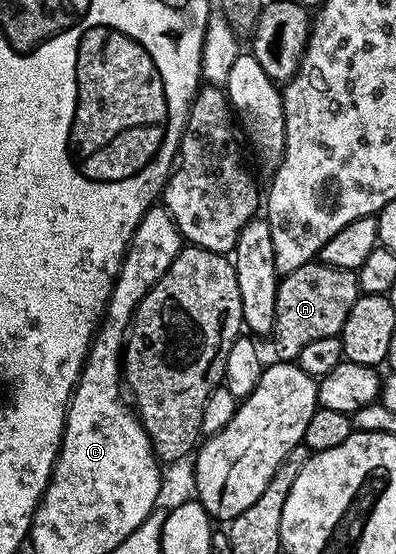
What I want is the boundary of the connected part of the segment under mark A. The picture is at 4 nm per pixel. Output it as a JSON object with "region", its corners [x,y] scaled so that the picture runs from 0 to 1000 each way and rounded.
{"region":[[[811,469],[768,477],[720,496],[702,513],[687,605],[692,625],[702,630],[699,644],[712,650],[750,648],[768,621],[788,621],[788,614],[818,614],[818,606],[861,605],[869,578],[879,578],[879,563],[889,563],[889,549],[899,549],[907,534],[896,489],[831,480]]]}

